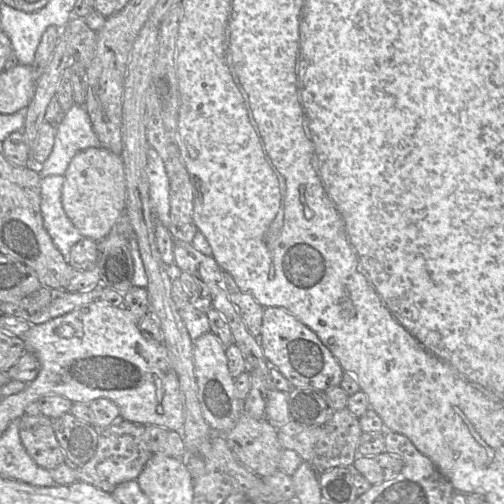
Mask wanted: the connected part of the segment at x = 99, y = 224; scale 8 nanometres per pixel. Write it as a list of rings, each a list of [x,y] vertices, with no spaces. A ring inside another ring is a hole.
[[[87,148],[71,160],[62,187],[63,209],[84,238],[100,241],[125,213],[126,182],[121,156],[106,148]]]

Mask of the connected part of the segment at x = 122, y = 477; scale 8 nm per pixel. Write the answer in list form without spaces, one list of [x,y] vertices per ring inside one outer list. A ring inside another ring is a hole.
[[[119,419],[99,431],[95,454],[87,463],[76,468],[78,481],[111,494],[119,484],[136,480],[151,455],[145,441],[144,426]]]

